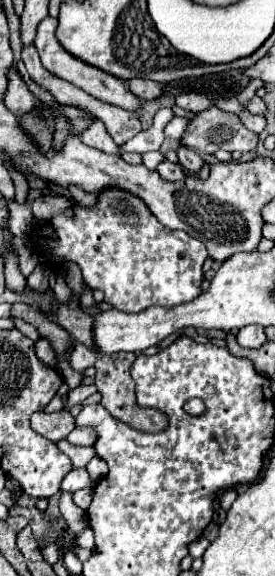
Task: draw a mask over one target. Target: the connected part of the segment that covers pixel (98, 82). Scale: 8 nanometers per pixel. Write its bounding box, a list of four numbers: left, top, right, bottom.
[34,17,140,111]

